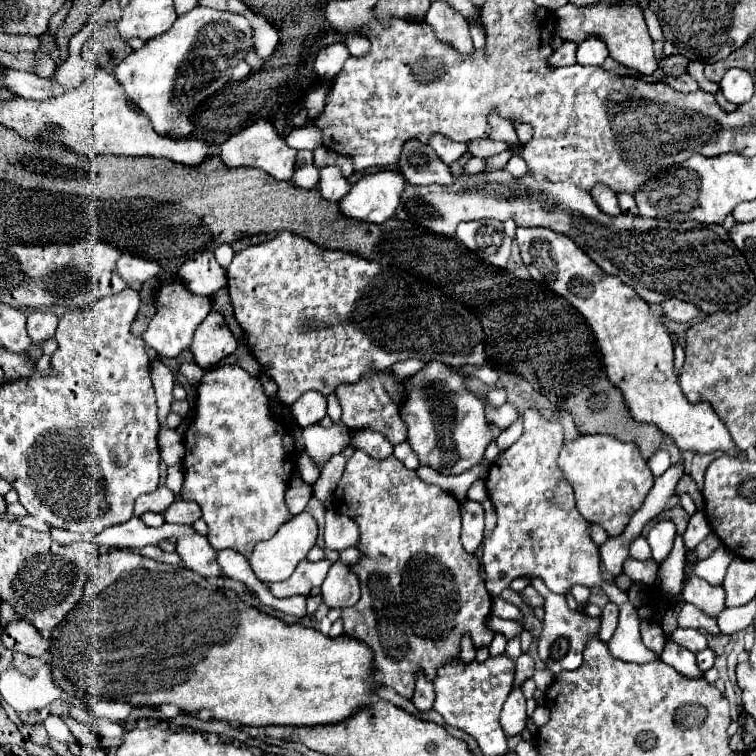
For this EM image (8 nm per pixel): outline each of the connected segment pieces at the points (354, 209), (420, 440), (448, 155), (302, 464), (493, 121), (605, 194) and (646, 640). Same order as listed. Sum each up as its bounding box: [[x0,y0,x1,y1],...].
[[339,172,405,224],[403,362,495,476],[431,138,467,164],[297,452,319,486],[489,112,517,144],[591,184,621,216],[641,620,665,654]]

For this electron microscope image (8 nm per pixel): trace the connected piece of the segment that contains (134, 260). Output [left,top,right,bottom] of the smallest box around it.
[117,254,161,282]

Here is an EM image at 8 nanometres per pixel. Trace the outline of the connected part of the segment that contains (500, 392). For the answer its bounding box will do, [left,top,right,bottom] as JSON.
[487,388,507,406]

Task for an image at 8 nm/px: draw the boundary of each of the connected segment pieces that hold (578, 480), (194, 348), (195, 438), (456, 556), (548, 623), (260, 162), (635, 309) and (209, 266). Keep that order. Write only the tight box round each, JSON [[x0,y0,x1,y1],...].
[[557,434,655,538],[189,312,239,370],[181,364,297,556],[333,450,523,700],[531,580,599,676],[219,120,297,180],[515,228,741,454],[179,252,227,294]]

